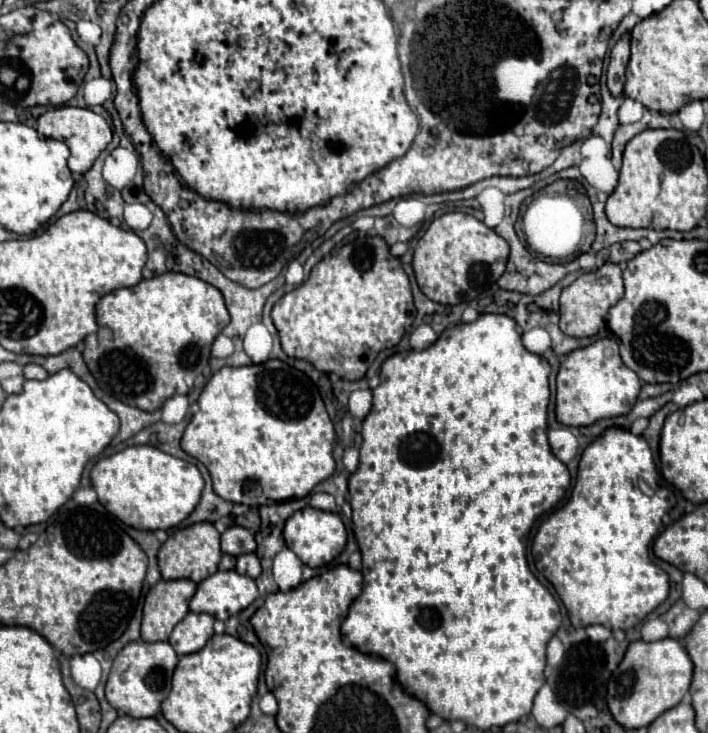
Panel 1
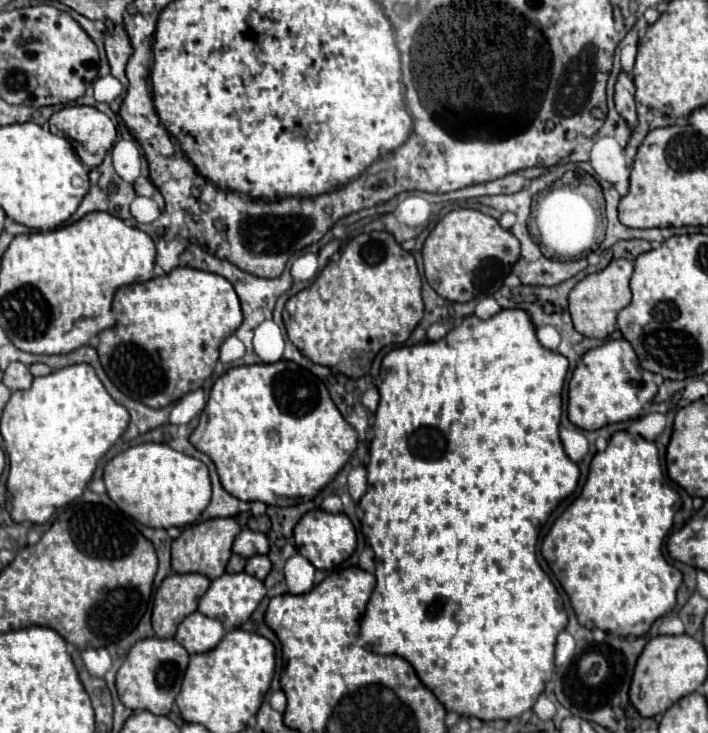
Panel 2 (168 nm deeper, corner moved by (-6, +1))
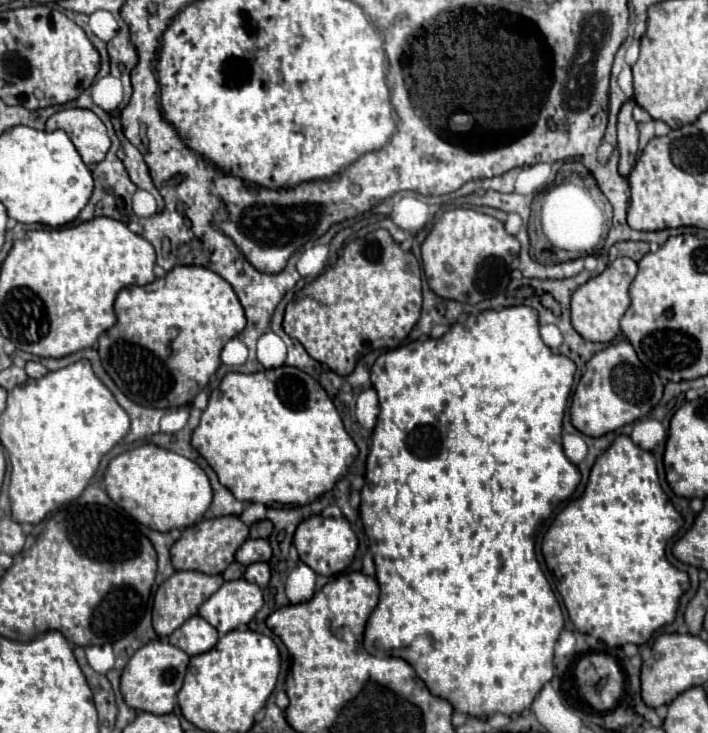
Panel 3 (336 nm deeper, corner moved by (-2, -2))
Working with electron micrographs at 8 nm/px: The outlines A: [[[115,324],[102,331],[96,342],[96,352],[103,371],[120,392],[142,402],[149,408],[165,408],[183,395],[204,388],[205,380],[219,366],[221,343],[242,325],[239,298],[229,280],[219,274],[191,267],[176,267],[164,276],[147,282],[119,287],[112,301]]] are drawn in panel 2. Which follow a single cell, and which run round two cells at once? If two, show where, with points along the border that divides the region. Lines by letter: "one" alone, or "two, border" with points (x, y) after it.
A: one

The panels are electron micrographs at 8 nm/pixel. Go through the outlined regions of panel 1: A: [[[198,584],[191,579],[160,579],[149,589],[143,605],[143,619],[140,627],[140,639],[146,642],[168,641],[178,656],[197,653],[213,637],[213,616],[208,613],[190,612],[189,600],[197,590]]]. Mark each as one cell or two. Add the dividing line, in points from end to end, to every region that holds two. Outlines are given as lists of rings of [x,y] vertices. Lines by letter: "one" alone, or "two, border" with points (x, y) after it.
A: two, border (190, 612), (172, 629), (168, 640)

